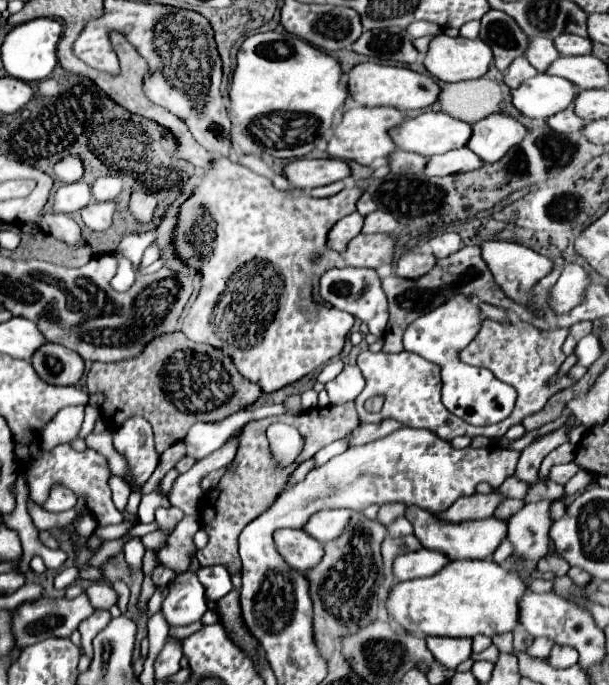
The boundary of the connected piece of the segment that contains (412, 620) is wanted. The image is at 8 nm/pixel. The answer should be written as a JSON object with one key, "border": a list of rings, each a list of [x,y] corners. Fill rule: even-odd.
{"border":[[[455,560],[431,578],[397,582],[391,588],[385,606],[391,620],[409,634],[451,636],[451,638],[475,638],[477,634],[483,634],[493,638],[497,634],[513,632],[513,628],[519,624],[519,600],[523,598],[525,592],[527,582],[507,566],[503,568],[493,560]]]}

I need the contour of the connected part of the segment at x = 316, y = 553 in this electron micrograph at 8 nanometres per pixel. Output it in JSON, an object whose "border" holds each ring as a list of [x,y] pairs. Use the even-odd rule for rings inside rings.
{"border":[[[277,530],[275,544],[285,560],[303,572],[317,566],[319,558],[323,558],[323,544],[303,530]]]}

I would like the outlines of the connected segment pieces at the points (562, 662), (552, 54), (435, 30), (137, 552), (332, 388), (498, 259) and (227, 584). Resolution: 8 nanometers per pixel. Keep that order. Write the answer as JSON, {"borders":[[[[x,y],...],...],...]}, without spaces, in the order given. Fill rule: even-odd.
{"borders":[[[[555,644],[549,658],[547,658],[547,664],[555,666],[555,668],[567,668],[567,666],[577,664],[577,660],[579,660],[579,652],[575,648]]],[[[531,38],[529,42],[529,48],[525,52],[525,58],[539,70],[539,72],[545,72],[547,66],[551,62],[555,62],[555,58],[559,58],[559,52],[555,50],[555,44],[553,40],[549,38]]],[[[413,22],[407,32],[413,36],[413,38],[419,38],[419,36],[427,36],[427,34],[439,34],[441,32],[441,26],[433,24],[433,22]]],[[[139,536],[131,538],[131,540],[125,544],[125,558],[127,558],[127,562],[129,562],[129,566],[131,566],[133,570],[141,570],[143,554],[145,554],[145,546],[143,546],[143,542],[139,542]]],[[[347,364],[345,370],[335,380],[325,384],[325,390],[331,398],[331,404],[351,402],[361,394],[363,388],[365,388],[365,378],[363,378],[361,370],[351,364]]],[[[487,240],[481,244],[481,254],[483,254],[483,260],[487,262],[487,266],[491,268],[495,282],[505,290],[505,294],[523,304],[529,302],[529,298],[531,298],[529,290],[533,288],[533,284],[539,282],[543,276],[547,276],[553,268],[553,262],[547,256],[543,256],[523,244],[517,244],[517,242]]],[[[207,566],[197,572],[203,588],[207,590],[209,600],[219,600],[223,598],[231,588],[231,574],[227,572],[225,566]]]]}

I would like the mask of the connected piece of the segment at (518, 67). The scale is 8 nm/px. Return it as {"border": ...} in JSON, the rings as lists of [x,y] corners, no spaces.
{"border":[[[517,58],[511,68],[505,72],[505,82],[511,88],[519,88],[527,78],[533,78],[537,74],[537,70],[525,60],[525,58]]]}

